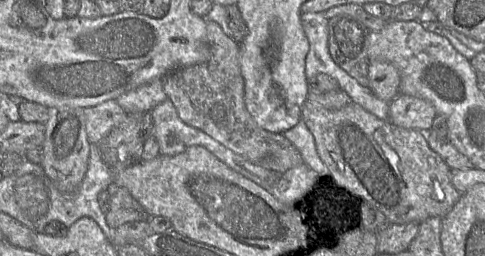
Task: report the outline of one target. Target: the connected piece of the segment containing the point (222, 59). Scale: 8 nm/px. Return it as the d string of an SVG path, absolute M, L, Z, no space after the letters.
M206 20L207 41L210 47L208 61L174 70L162 77L163 90L175 106L179 118L187 125L197 128L254 165L273 173L284 174L303 164L303 159L295 146L283 136L259 127L248 112L244 101L244 79L240 69L240 44L228 37L220 26Z

